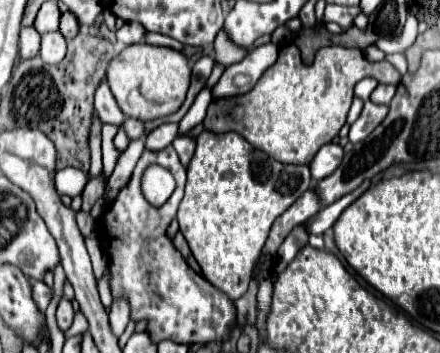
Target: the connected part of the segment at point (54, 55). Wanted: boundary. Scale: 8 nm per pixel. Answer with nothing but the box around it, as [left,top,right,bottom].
[39,32,67,64]

